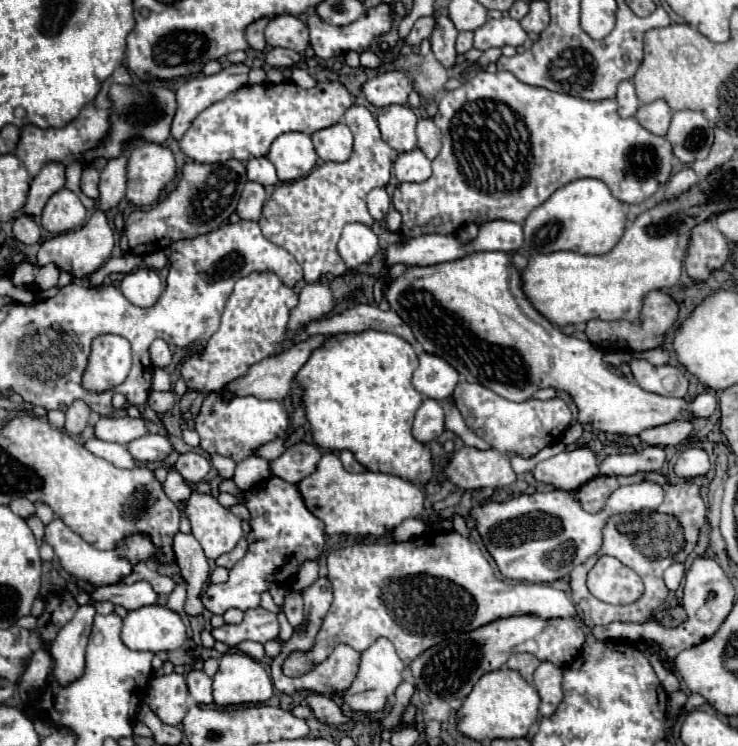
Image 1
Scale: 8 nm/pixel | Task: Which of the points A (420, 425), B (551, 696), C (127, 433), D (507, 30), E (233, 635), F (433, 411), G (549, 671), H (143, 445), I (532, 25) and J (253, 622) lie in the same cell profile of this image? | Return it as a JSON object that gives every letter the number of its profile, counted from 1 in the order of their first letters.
{"A":1,"B":2,"C":3,"D":4,"E":5,"F":1,"G":2,"H":6,"I":7,"J":5}

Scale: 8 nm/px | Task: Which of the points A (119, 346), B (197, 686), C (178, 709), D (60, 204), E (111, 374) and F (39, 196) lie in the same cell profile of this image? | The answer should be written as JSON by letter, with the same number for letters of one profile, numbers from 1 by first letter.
{"A":1,"B":2,"C":3,"D":4,"E":1,"F":5}

